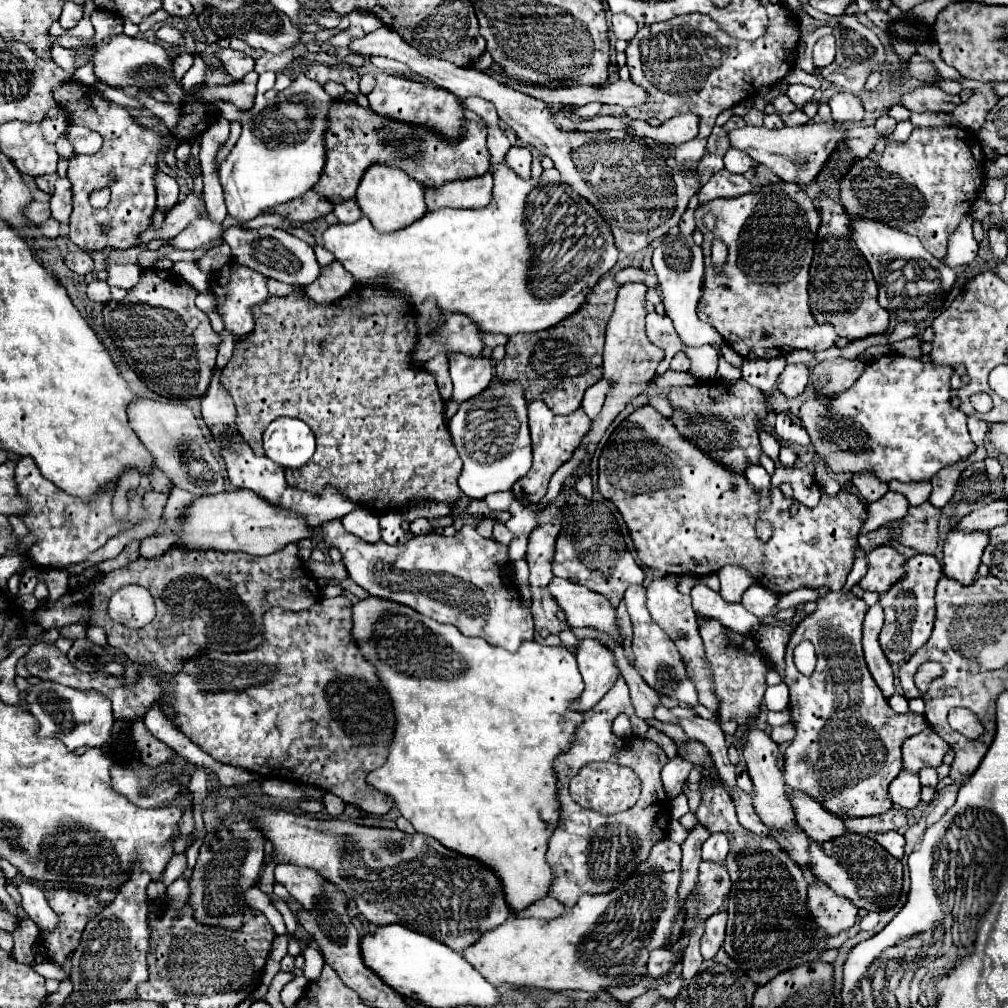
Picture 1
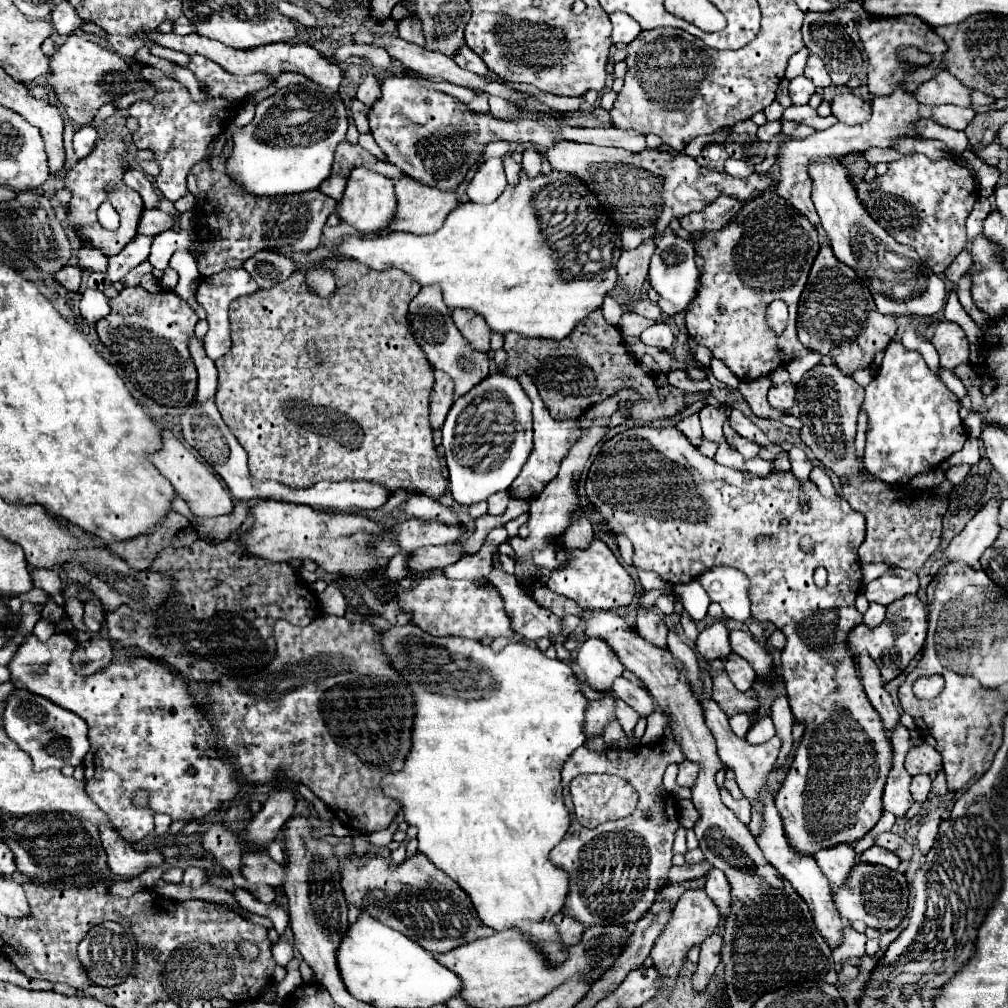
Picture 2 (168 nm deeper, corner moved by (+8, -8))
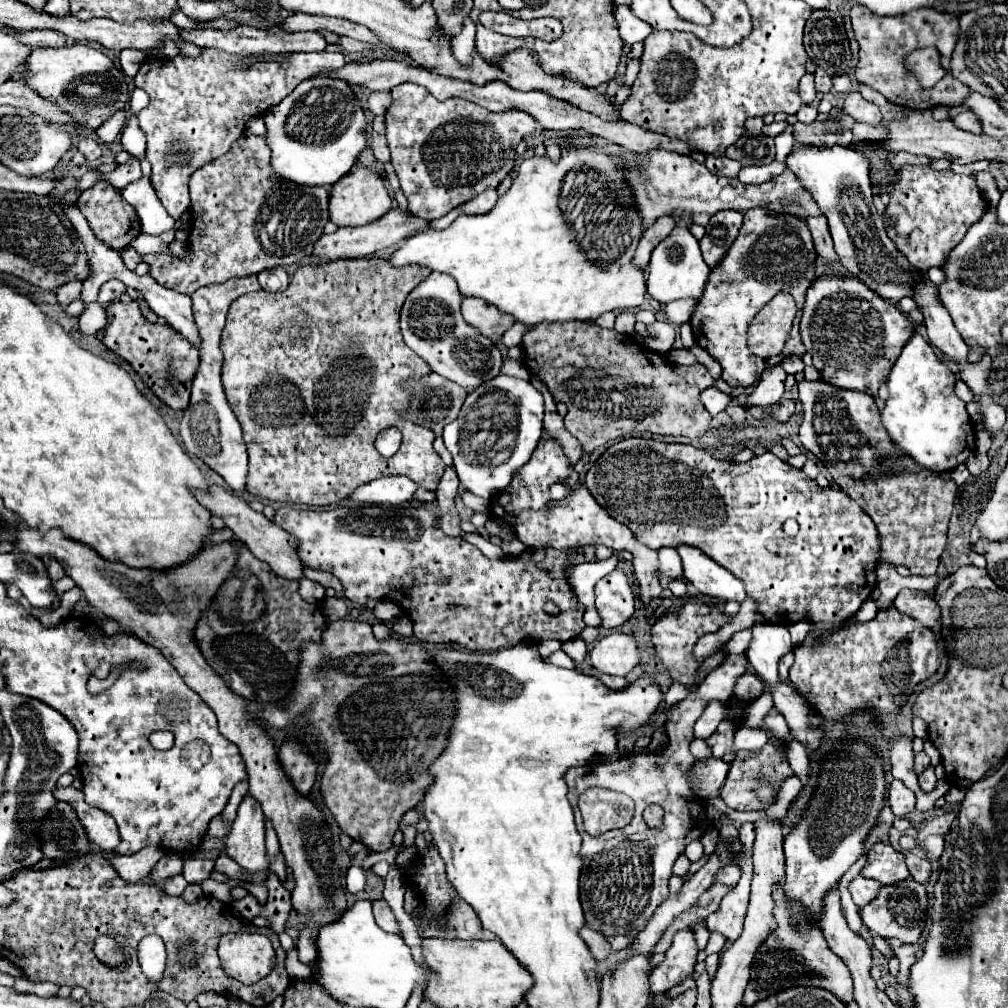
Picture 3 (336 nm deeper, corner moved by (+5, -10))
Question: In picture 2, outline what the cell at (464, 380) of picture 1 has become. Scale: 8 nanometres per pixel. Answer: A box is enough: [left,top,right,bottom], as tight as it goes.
[408,286,490,396]

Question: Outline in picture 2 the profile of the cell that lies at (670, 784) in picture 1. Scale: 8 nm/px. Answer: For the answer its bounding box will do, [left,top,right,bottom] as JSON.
[676,760,698,788]

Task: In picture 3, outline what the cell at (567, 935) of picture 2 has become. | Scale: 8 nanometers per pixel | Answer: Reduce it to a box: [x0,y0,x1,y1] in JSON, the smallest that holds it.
[581,928,611,962]

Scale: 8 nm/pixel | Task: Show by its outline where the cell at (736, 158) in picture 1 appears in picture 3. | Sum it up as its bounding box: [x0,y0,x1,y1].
[739,162,785,184]

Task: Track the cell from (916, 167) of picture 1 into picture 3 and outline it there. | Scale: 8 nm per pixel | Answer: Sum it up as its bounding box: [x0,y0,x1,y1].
[885,166,987,270]

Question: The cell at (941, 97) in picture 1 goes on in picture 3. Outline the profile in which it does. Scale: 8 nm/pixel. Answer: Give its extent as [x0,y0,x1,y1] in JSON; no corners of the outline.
[953,110,983,134]

